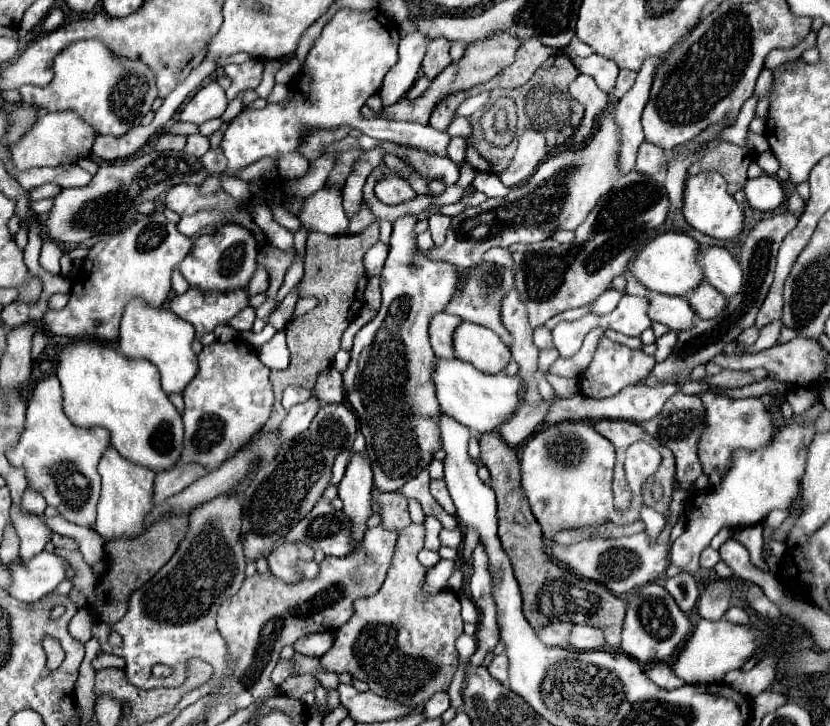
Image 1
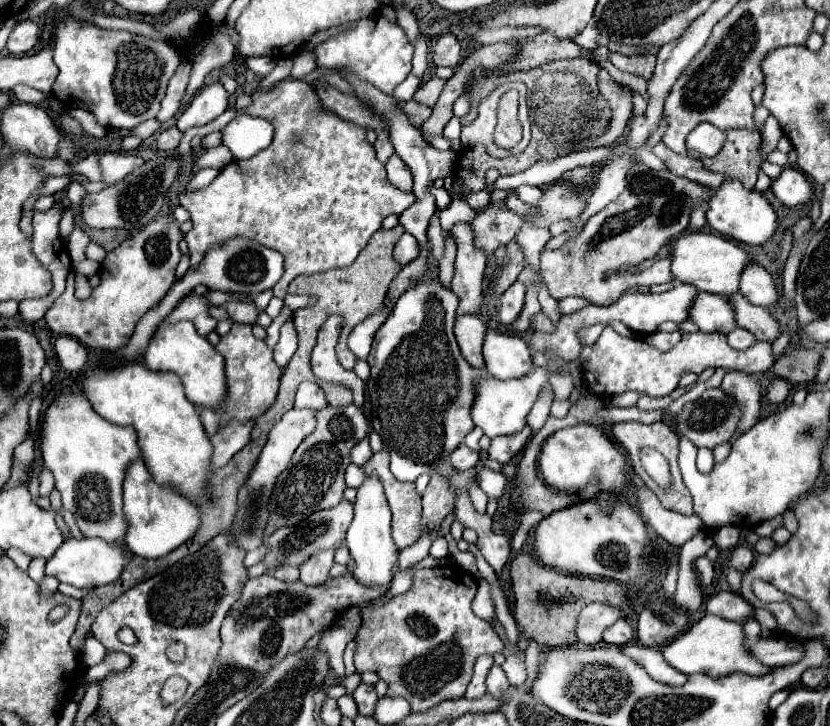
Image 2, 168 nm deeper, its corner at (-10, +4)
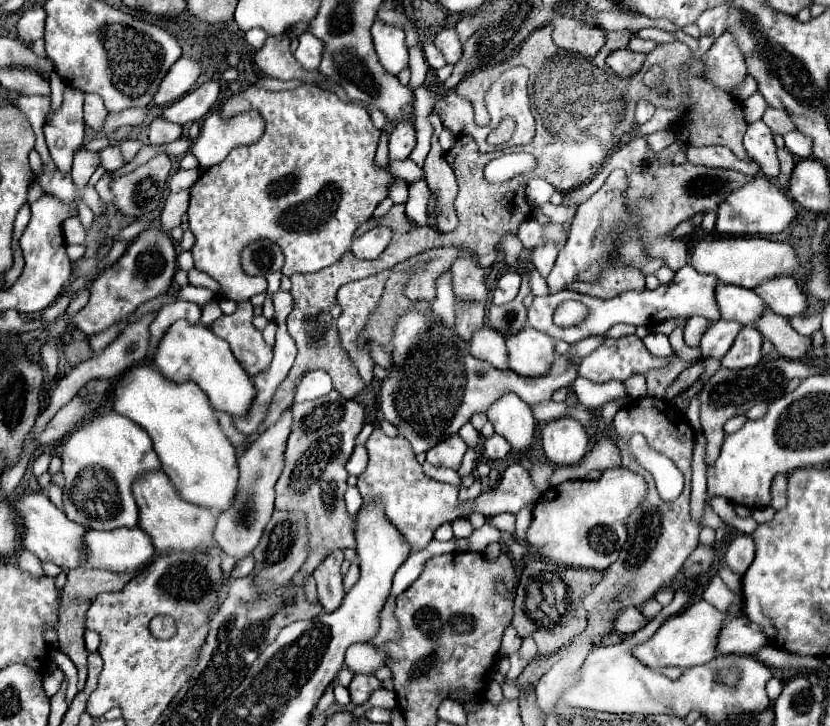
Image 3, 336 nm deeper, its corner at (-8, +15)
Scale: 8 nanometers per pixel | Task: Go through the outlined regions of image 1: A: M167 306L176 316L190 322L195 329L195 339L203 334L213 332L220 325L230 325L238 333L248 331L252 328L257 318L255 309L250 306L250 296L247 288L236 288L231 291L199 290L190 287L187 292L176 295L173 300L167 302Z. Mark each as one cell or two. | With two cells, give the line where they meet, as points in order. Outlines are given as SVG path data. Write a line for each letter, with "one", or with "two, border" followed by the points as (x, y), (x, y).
A: two, border (249, 306), (244, 307), (229, 324)

